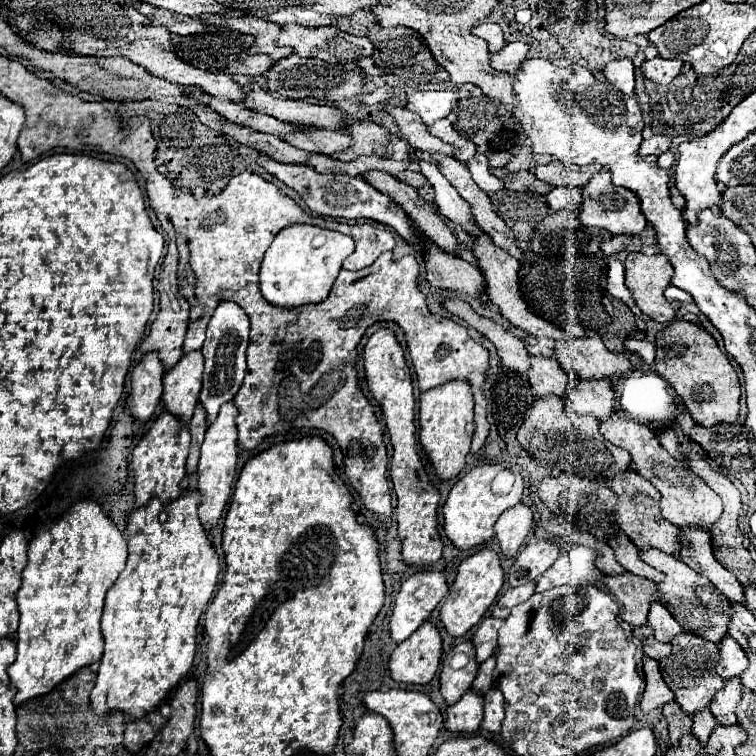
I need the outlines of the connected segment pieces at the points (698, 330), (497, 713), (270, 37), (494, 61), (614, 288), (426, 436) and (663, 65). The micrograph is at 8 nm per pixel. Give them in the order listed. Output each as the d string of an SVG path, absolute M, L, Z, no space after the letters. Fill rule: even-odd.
M673 321L657 333L655 343L655 371L675 389L699 425L713 427L719 423L735 423L739 419L739 377L729 357L717 347L717 341L703 327L689 321Z
M493 687L493 689L485 695L485 715L483 715L481 729L499 733L499 731L501 731L501 721L503 721L503 717L505 717L505 701L503 701L503 695L499 693L499 689Z
M205 15L203 19L207 23L217 23L217 25L235 29L239 33L253 35L255 43L249 49L251 53L265 53L265 55L273 57L275 61L295 53L295 51L291 51L287 47L275 45L275 37L279 37L279 29L281 29L281 25L277 25L277 23L267 23L263 19L249 17L249 15L243 15L243 17L233 17L233 15L225 15L225 17L221 17L221 15Z
M521 41L507 43L499 53L491 55L491 65L503 73L517 73L519 65L527 59L529 47Z
M611 259L611 261L609 261L607 291L609 291L615 299L623 301L625 305L633 305L633 301L635 301L635 299L631 297L631 291L629 291L627 285L625 285L625 267L623 267L623 263L617 261L617 259Z
M449 381L419 397L419 441L441 479L453 479L465 467L465 457L473 437L473 393L467 381Z
M663 57L649 59L641 65L645 77L651 81L657 81L657 83L669 83L675 75L679 75L681 67L683 67L683 63L679 59L663 59Z

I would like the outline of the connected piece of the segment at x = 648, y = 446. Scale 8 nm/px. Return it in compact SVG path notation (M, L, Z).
M613 415L611 419L601 421L599 425L601 425L603 437L607 437L613 445L627 449L633 457L633 465L637 473L645 477L647 481L651 481L651 485L655 485L655 489L661 493L661 513L671 525L679 529L701 527L707 531L711 531L717 525L723 513L723 503L719 501L719 495L707 483L703 483L701 477L691 473L691 469L687 469L683 461L677 461L675 457L671 457L659 443L653 429L625 415Z

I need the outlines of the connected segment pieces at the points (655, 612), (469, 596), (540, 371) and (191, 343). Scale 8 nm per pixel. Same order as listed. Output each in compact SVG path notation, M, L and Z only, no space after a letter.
M653 601L651 603L651 609L649 609L649 625L653 627L655 631L655 639L657 641L663 641L663 643L671 643L673 637L683 631L681 625L671 617L671 613L665 609L663 603L659 601Z
M483 547L481 551L465 557L457 569L457 577L453 581L453 587L441 607L441 621L449 635L461 637L465 635L473 625L481 621L485 611L491 607L495 601L497 593L503 587L503 567L501 567L501 557L497 551L491 547Z
M531 357L529 383L537 397L557 395L565 399L567 393L573 389L567 371L559 365L557 359L551 357Z
M189 323L189 329L187 329L187 335L185 335L185 343L183 343L183 351L185 353L201 349L203 339L205 339L205 327L207 327L207 323Z

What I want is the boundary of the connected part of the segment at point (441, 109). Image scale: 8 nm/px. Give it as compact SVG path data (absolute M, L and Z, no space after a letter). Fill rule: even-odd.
M417 91L409 97L407 109L417 113L425 125L445 119L457 105L457 91Z

